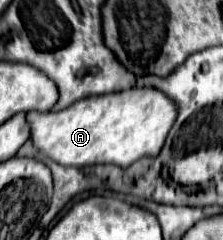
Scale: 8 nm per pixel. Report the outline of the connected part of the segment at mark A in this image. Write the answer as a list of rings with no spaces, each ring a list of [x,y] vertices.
[[[133,87],[127,91],[85,97],[61,111],[27,113],[33,145],[53,161],[73,167],[95,163],[129,167],[137,157],[157,157],[175,117],[175,101],[153,87]]]

